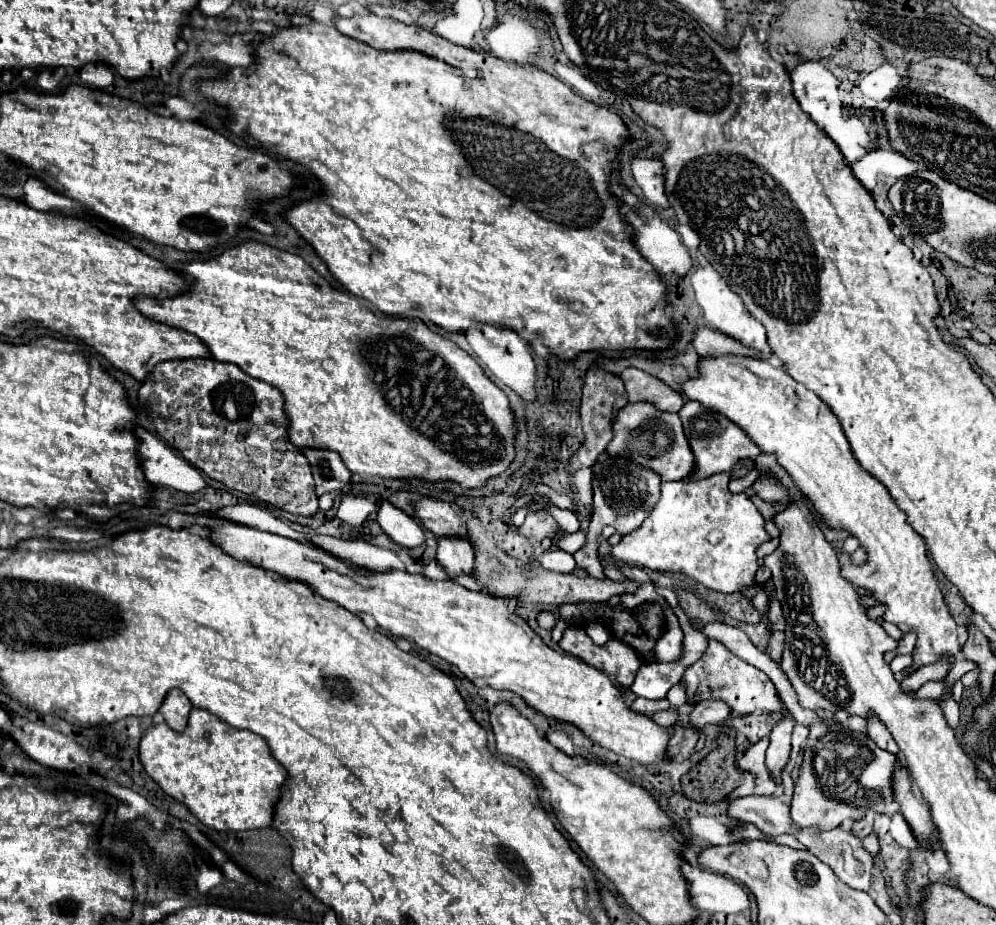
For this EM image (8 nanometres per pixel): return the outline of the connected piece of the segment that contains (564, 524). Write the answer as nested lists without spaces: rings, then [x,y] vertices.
[[[545,503],[544,510],[553,516],[563,531],[567,533],[575,533],[580,530],[580,522],[573,512]]]

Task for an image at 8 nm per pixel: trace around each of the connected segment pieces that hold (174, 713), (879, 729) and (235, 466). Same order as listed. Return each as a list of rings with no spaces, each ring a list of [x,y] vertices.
[[[171,690],[165,696],[159,712],[165,718],[165,722],[169,724],[169,728],[181,732],[185,728],[185,724],[187,724],[187,718],[189,718],[189,710],[191,708],[193,706],[191,706],[189,698],[181,690]]]
[[[867,716],[867,736],[871,740],[875,740],[875,744],[883,750],[889,750],[893,754],[899,754],[897,742],[893,740],[893,736],[889,736],[889,730],[885,728],[885,724],[881,724],[881,720],[877,720],[877,716]]]
[[[215,358],[191,360],[165,360],[153,368],[137,392],[137,402],[145,408],[147,420],[155,426],[157,434],[177,452],[189,460],[199,472],[225,484],[227,488],[253,494],[255,498],[301,516],[311,516],[319,510],[315,484],[307,458],[287,438],[287,418],[283,412],[283,396],[267,382],[255,380],[241,368]]]

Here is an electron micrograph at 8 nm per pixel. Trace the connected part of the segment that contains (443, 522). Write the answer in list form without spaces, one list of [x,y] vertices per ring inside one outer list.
[[[419,496],[413,506],[419,522],[435,536],[467,536],[463,520],[453,512],[449,502],[431,496]]]

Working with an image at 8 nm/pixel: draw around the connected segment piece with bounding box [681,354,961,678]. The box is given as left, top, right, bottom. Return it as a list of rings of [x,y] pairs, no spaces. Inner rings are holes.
[[[701,356],[697,372],[697,378],[681,384],[683,396],[739,424],[763,454],[777,454],[777,462],[813,502],[823,522],[831,530],[849,532],[861,542],[861,548],[867,552],[863,564],[851,560],[851,554],[843,550],[843,542],[833,544],[839,552],[841,574],[853,584],[871,590],[879,604],[887,606],[883,614],[887,622],[895,624],[903,634],[917,634],[917,646],[911,654],[913,664],[903,670],[905,678],[917,668],[947,660],[947,656],[957,658],[961,652],[957,624],[945,606],[943,592],[929,566],[925,540],[907,524],[905,512],[899,510],[889,490],[861,468],[837,416],[823,400],[795,382],[783,368],[747,356]]]

